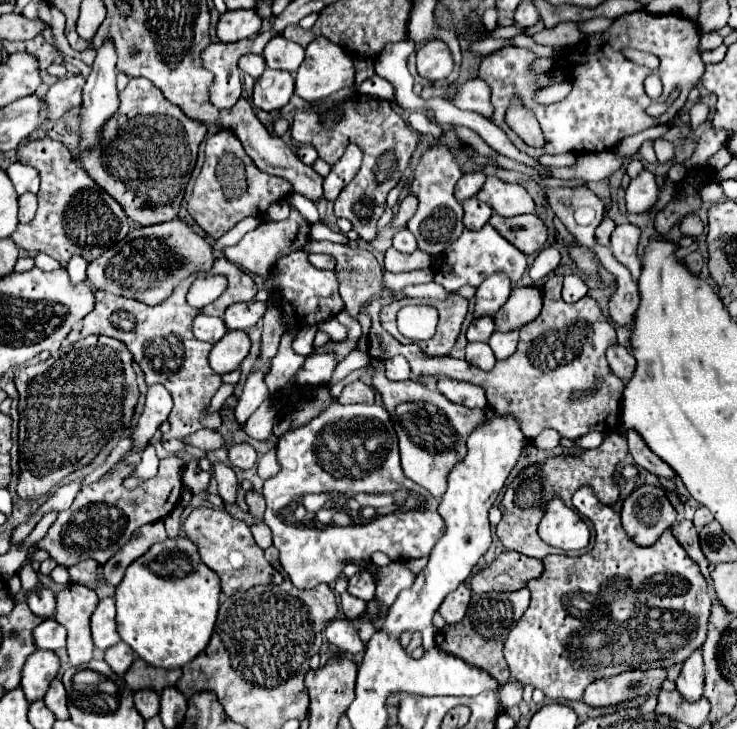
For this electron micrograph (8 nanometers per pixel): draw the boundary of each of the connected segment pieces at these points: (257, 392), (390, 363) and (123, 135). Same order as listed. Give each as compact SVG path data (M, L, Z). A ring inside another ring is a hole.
M270 364L262 366L262 368L256 370L256 372L250 372L248 378L246 378L244 392L242 392L242 396L240 396L240 400L238 400L236 408L234 408L234 412L236 412L236 422L238 422L240 426L246 424L246 420L250 418L250 414L252 414L252 412L266 400L266 396L270 394L268 388L266 388L266 384L264 384L264 374L266 374L268 368L270 368Z
M396 356L396 358L386 360L384 366L386 366L386 378L388 380L406 380L412 374L408 362L402 356Z
M134 78L120 92L120 108L106 122L102 144L94 152L84 152L82 164L92 180L122 204L134 222L142 226L170 222L178 214L184 198L182 186L190 178L204 136L204 124L186 118L150 80Z

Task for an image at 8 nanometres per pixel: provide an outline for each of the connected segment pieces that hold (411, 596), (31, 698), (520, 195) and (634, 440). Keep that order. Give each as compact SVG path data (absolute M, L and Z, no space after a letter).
M488 406L488 408L484 410L484 414L486 414L486 416L484 416L486 422L480 424L480 426L470 434L470 438L468 438L468 442L466 442L468 452L466 452L464 460L458 462L458 464L452 468L452 472L448 474L448 490L446 490L444 498L442 498L442 502L440 502L440 506L438 506L438 514L442 516L442 520L444 520L444 524L446 524L446 530L444 530L444 534L442 534L442 538L438 540L438 544L432 548L428 566L416 576L416 582L412 584L412 588L402 590L402 592L398 594L396 602L394 602L394 604L390 606L390 610L388 610L388 616L386 616L388 620L384 620L384 624L390 622L390 624L394 626L396 642L398 642L398 636L400 636L404 630L408 630L408 632L416 632L416 630L418 630L418 632L422 632L424 650L428 651L435 647L434 637L438 630L434 624L432 624L434 612L438 610L438 606L442 604L442 600L444 600L446 594L450 594L454 588L458 588L458 584L466 582L466 578L472 574L472 568L478 564L478 558L488 550L488 546L490 546L490 542L492 542L492 538L490 538L489 522L490 506L496 502L498 492L502 490L502 486L504 486L504 482L506 482L510 470L516 466L516 462L518 462L522 450L528 446L530 440L522 434L520 422L516 420L516 416L514 416L512 412L498 412L496 408L490 408L490 406Z
M36 650L24 664L22 670L22 690L28 702L36 702L46 694L46 688L56 678L60 668L60 658L50 650Z
M496 176L486 178L482 190L478 192L478 200L490 204L494 212L506 218L534 212L534 202L520 184L508 184Z
M628 430L626 432L626 438L628 438L628 448L630 448L630 454L634 456L634 462L642 468L646 468L650 474L658 476L658 478L666 478L666 480L674 480L676 474L674 470L662 462L656 454L652 454L648 450L648 446L642 442L642 438L634 432L634 430Z

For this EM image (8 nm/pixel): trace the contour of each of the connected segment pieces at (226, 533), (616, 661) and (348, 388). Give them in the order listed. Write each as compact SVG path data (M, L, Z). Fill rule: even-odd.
M196 508L184 522L184 534L192 536L192 540L198 544L204 564L220 576L220 586L226 596L246 592L256 585L279 585L284 580L282 574L274 570L270 562L266 562L264 552L254 542L250 526L244 520L232 518L222 508Z
M590 486L578 488L572 496L572 504L582 516L592 518L596 544L590 552L582 556L542 558L542 574L528 582L528 588L532 592L530 606L522 614L518 624L510 630L504 644L504 658L508 662L510 674L516 680L522 680L524 686L532 684L534 688L540 688L546 698L552 700L582 700L588 684L598 678L608 678L626 670L666 668L668 664L684 662L686 656L698 650L706 640L706 622L712 602L708 582L698 572L698 566L686 556L684 548L678 544L670 528L652 546L638 546L624 532L620 524L620 514L612 506L602 504L594 496L594 490ZM578 652L604 652L606 660L602 662L602 654L600 662L590 662L590 658L576 658Z
M352 382L344 386L338 402L340 404L374 404L374 390L364 382Z

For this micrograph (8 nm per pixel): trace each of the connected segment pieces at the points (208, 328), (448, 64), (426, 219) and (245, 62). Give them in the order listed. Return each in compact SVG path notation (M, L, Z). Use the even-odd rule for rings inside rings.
M198 316L194 318L192 322L192 332L198 340L204 340L204 342L210 342L210 344L216 344L218 338L226 332L226 324L222 318L212 318L212 316Z
M430 40L416 54L418 58L418 74L430 82L444 80L452 72L452 54L442 40Z
M436 144L428 148L420 158L420 162L416 164L408 192L418 198L418 210L408 220L406 228L416 236L418 248L430 256L442 254L464 230L462 204L454 196L454 186L460 180L460 176L462 176L462 168L456 162L456 156L444 144Z
M246 54L240 60L240 70L250 74L252 78L260 78L264 68L266 68L266 64L264 64L264 58L260 54Z

